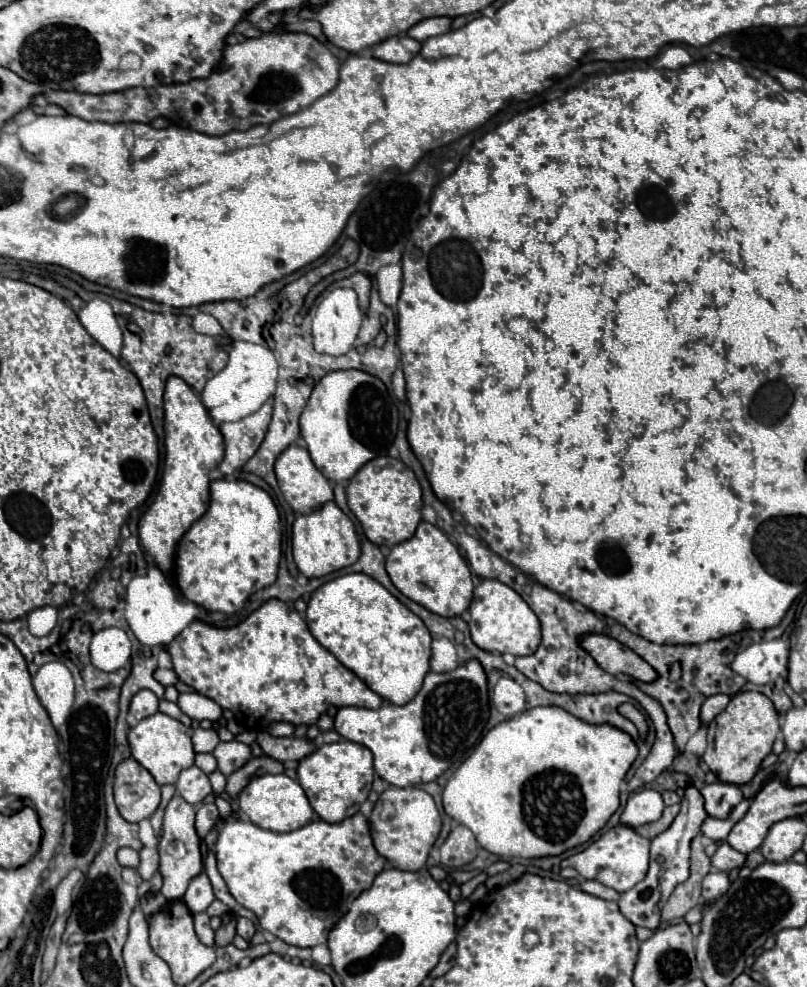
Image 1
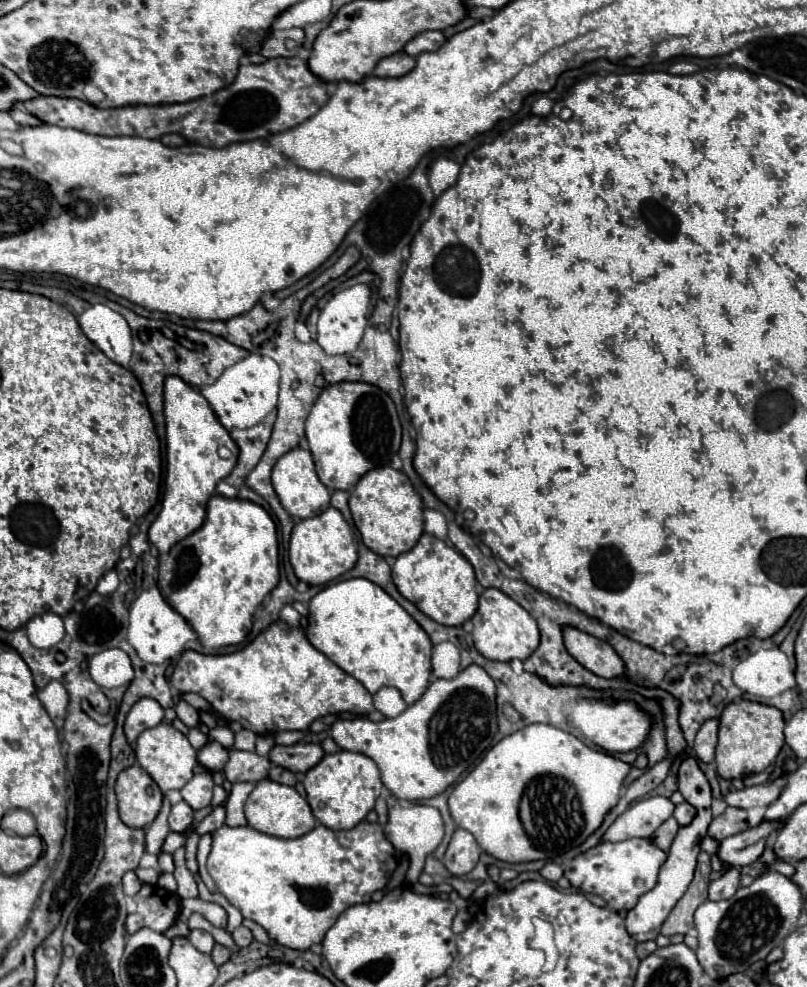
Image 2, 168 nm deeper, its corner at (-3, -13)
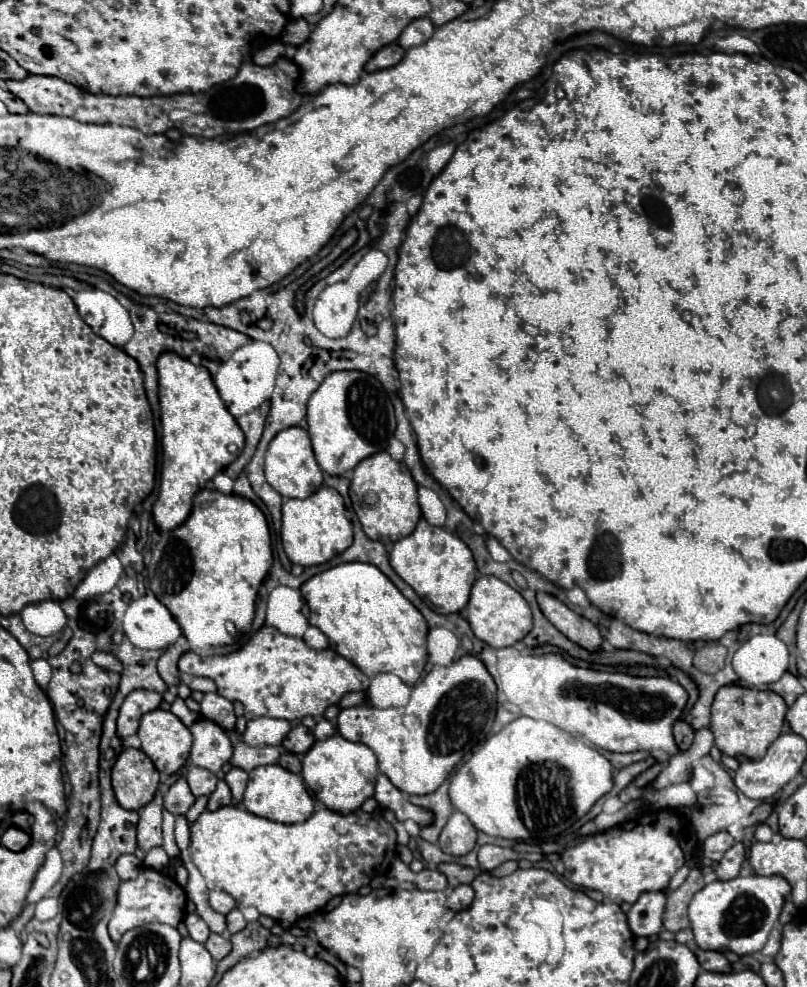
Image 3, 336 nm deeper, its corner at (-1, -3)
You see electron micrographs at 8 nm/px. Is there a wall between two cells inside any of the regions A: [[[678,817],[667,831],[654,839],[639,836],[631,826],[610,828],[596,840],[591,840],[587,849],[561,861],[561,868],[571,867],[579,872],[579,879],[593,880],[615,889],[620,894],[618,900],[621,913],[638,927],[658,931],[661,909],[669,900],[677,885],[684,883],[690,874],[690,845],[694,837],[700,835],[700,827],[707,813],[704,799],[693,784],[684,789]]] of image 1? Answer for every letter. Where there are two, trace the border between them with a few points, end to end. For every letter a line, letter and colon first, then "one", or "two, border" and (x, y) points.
A: two, border (651, 840), (649, 843), (648, 869), (645, 876), (627, 890), (619, 893)

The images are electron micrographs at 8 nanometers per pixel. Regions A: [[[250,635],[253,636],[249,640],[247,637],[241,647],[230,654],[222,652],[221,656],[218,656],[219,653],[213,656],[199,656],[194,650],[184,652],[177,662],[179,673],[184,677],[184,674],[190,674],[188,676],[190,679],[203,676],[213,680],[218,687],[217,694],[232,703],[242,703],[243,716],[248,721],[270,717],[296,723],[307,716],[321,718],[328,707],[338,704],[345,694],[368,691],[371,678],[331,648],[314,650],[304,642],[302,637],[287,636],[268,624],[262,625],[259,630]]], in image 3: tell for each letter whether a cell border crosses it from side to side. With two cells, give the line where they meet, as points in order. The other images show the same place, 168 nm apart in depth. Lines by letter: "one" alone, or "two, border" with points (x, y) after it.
A: one

